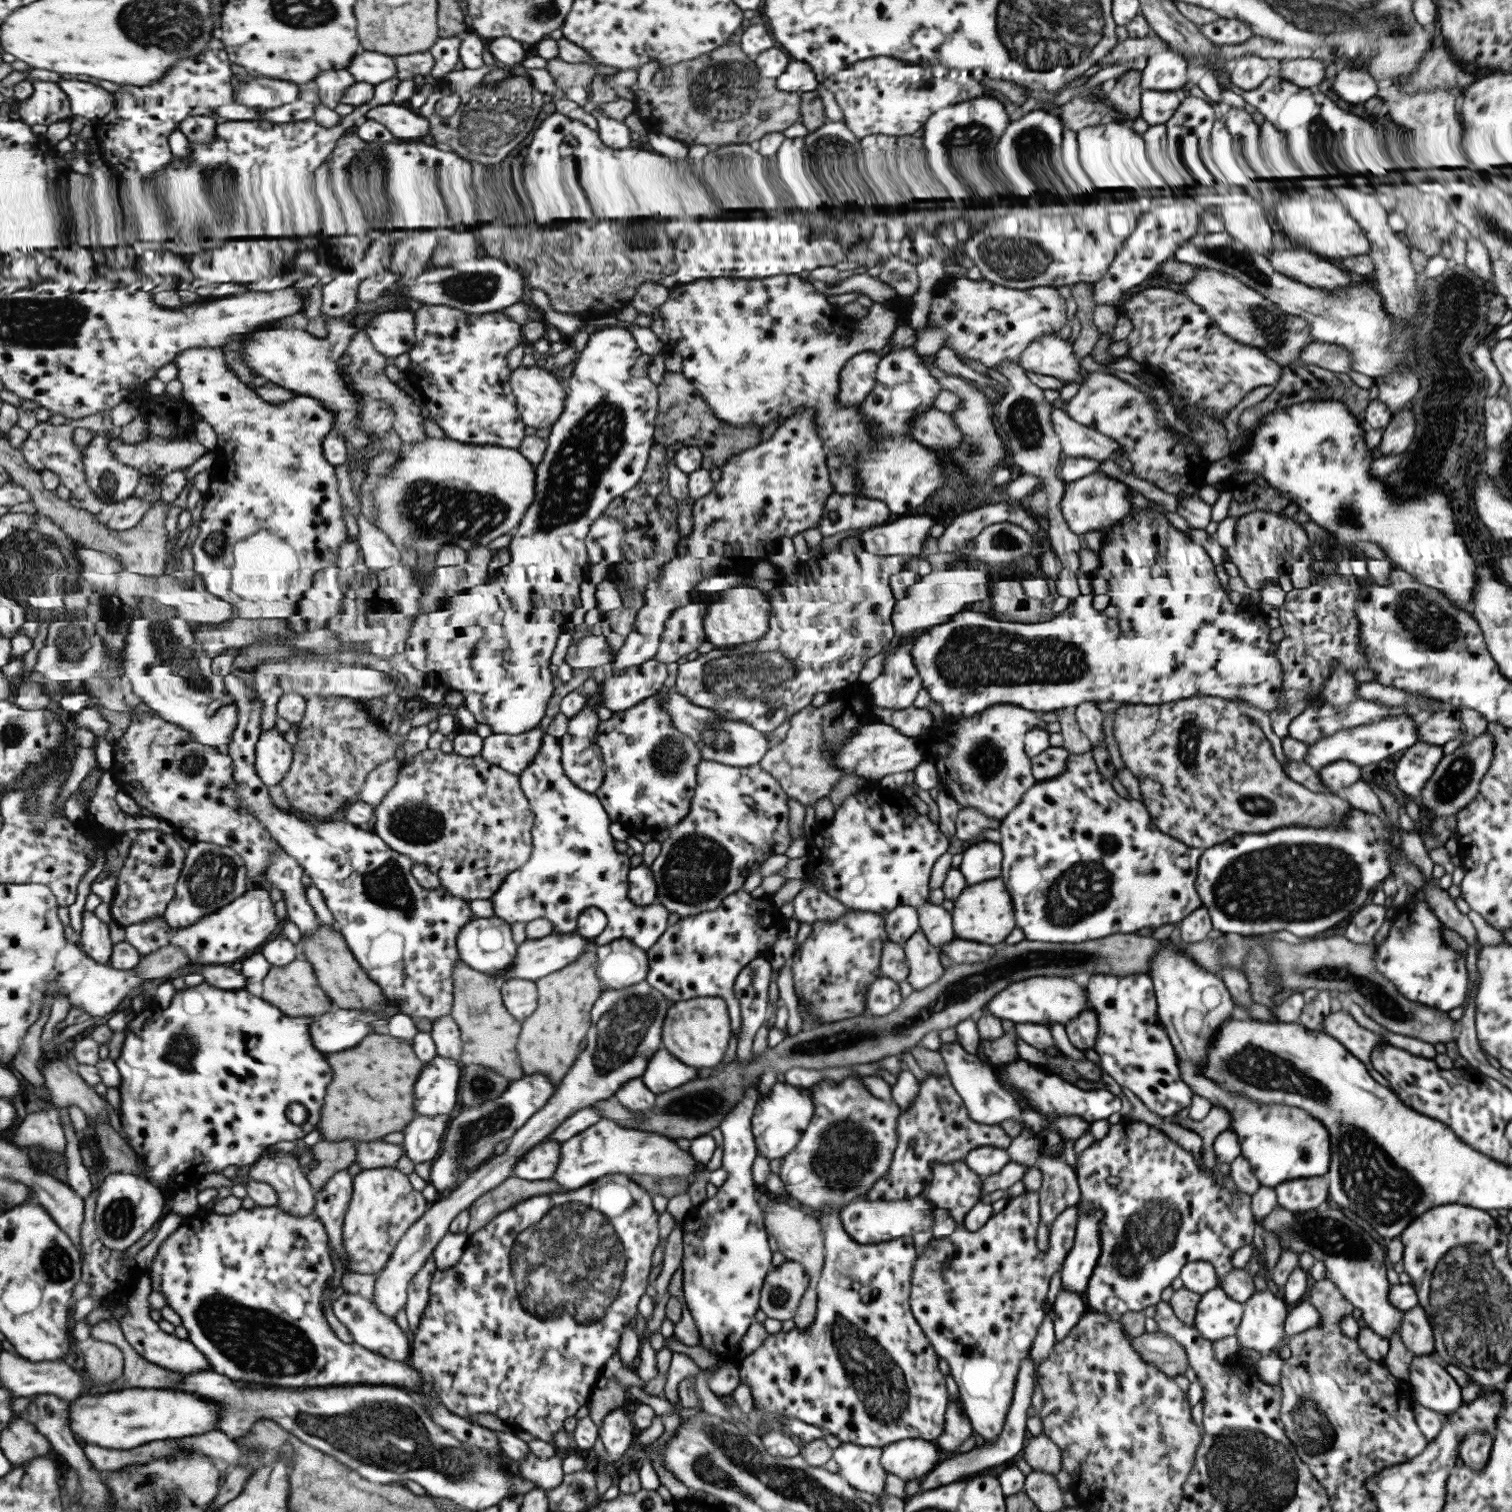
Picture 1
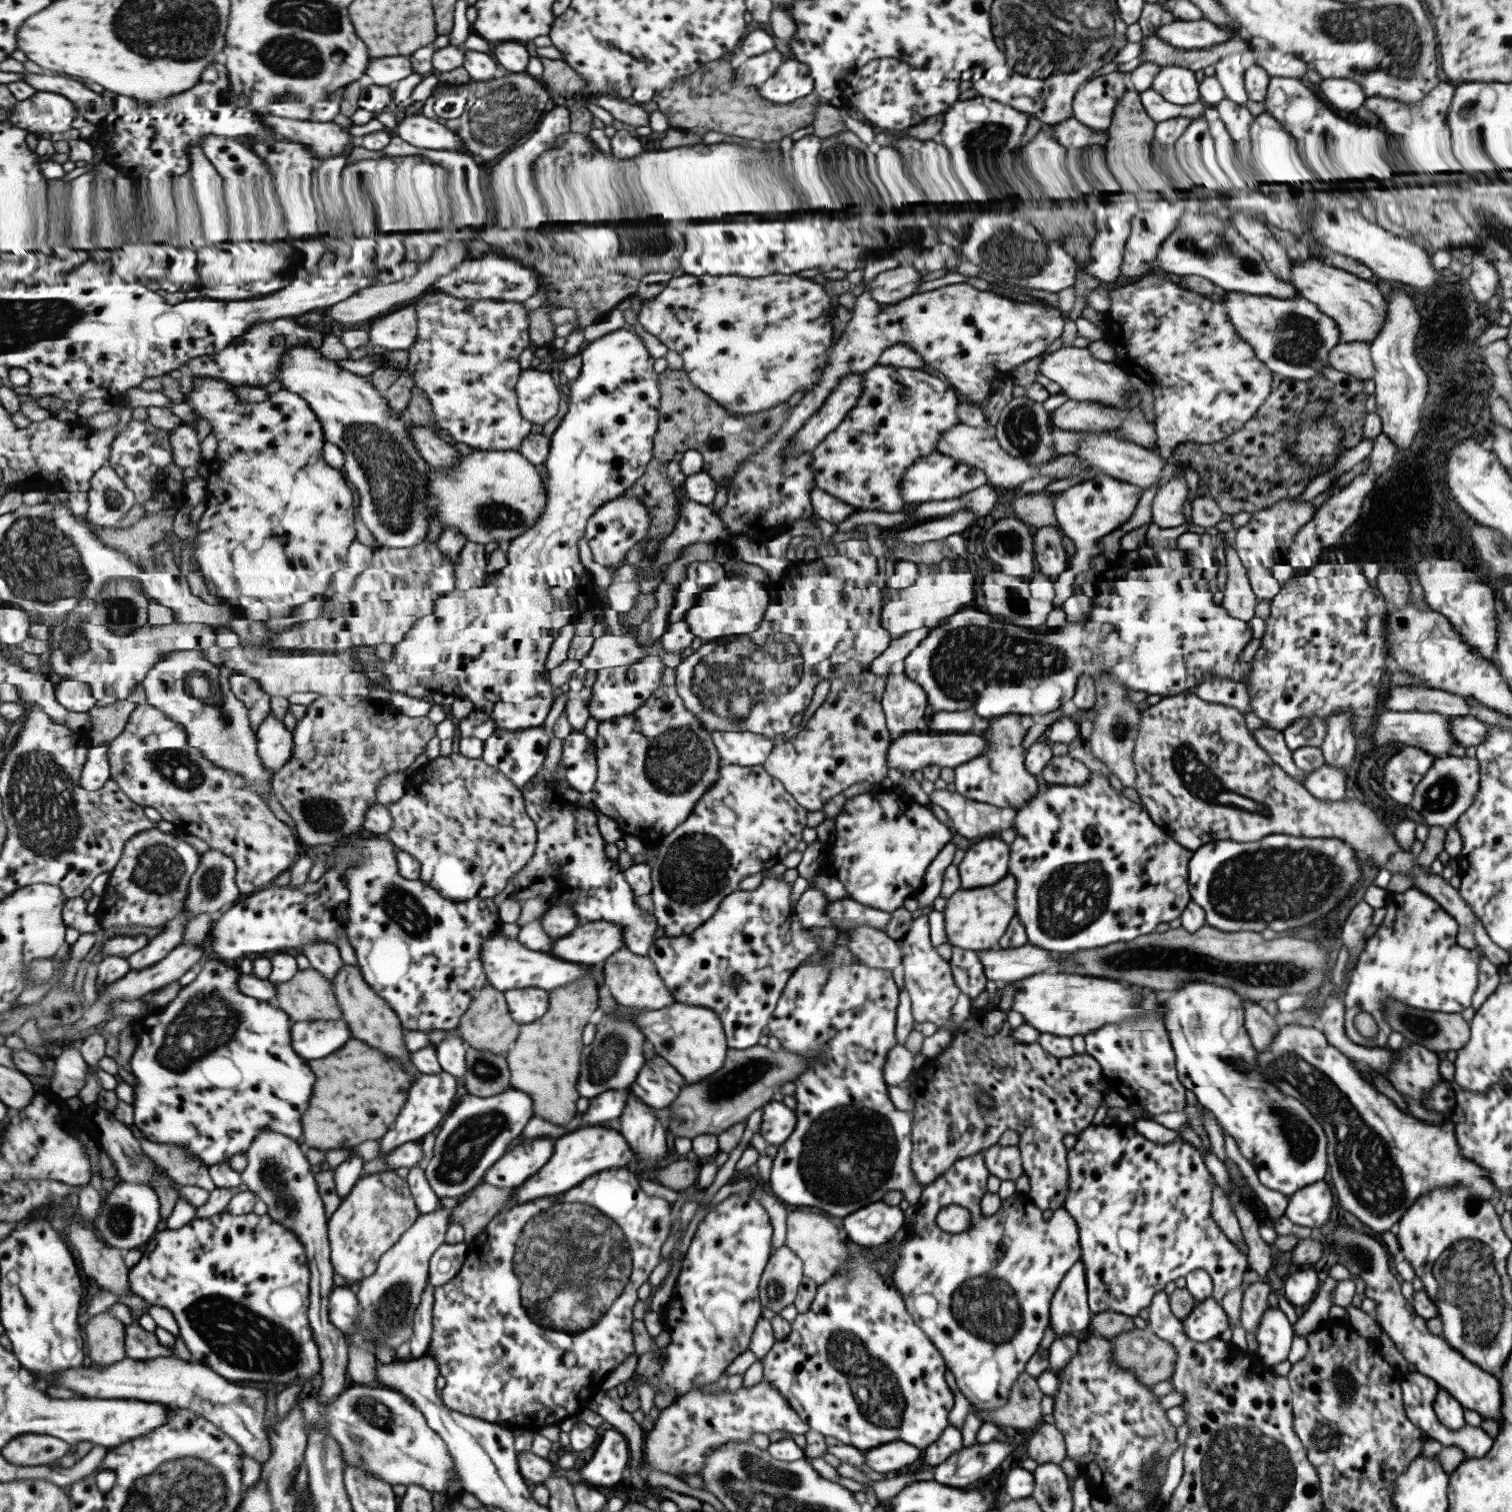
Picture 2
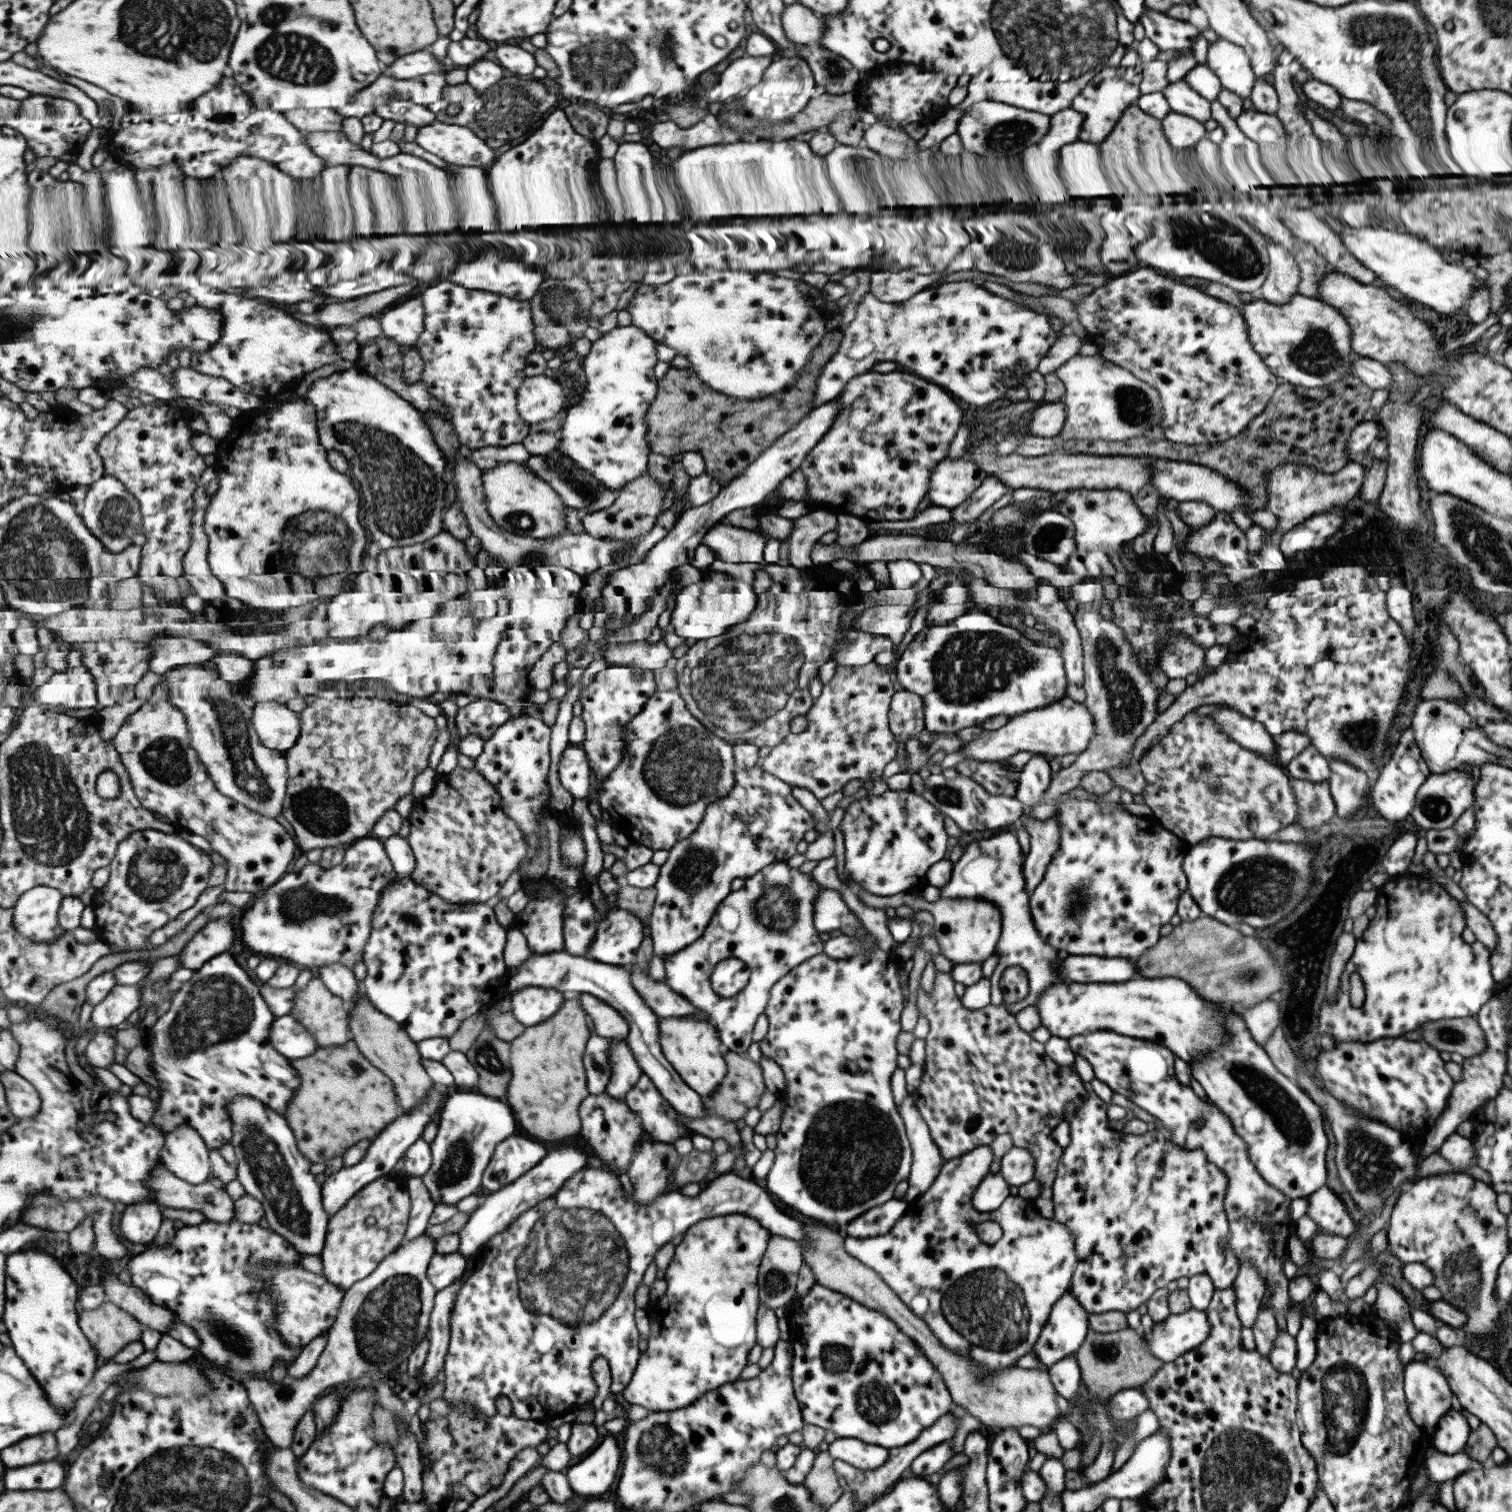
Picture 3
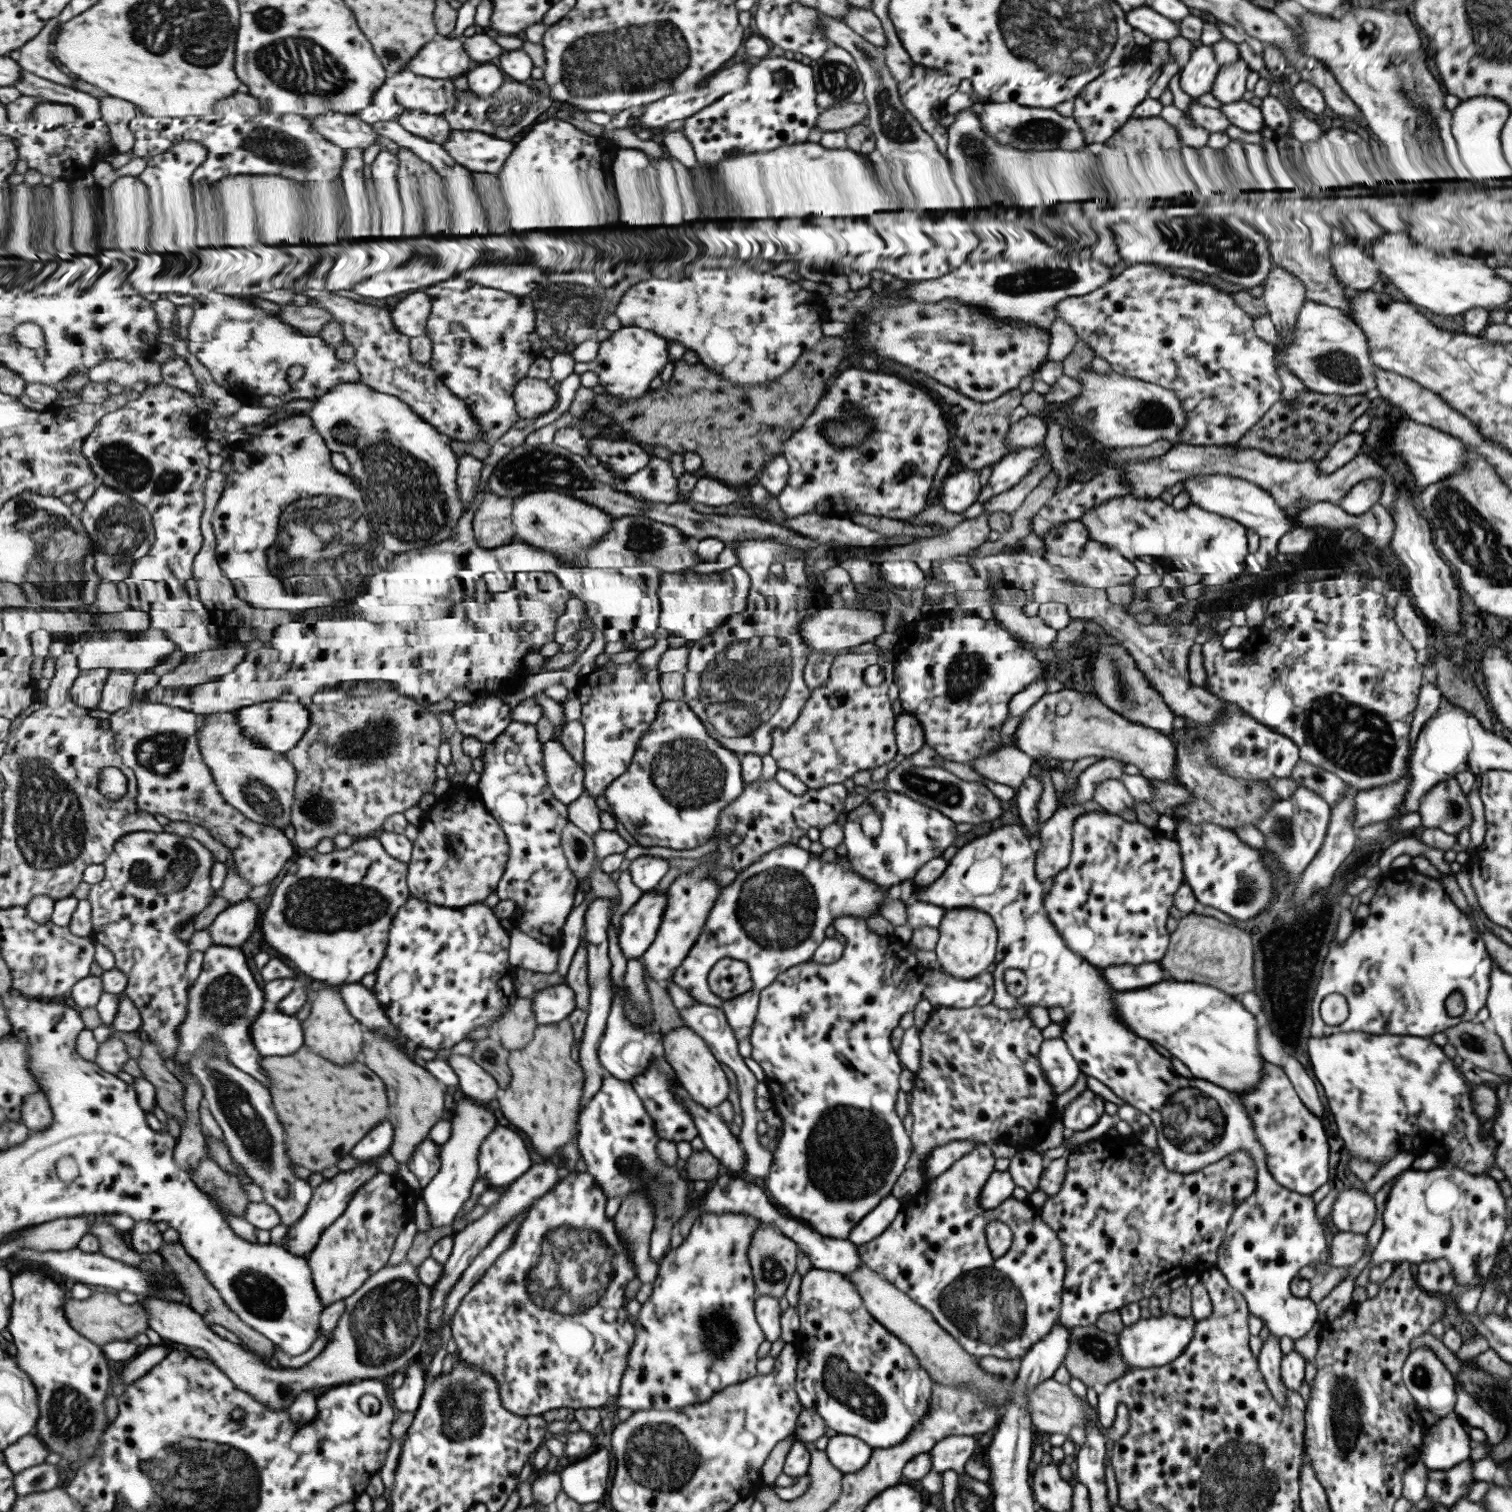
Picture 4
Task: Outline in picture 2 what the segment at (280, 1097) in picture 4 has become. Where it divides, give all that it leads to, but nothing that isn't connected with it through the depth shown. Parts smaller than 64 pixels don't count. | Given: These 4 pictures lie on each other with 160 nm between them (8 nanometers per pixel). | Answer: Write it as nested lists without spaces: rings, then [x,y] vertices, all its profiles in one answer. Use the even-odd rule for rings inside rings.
[[[354,1036],[350,1040],[350,1042],[346,1043],[346,1046],[344,1046],[343,1048],[340,1048],[340,1050],[336,1050],[334,1054],[326,1056],[325,1058],[322,1058],[322,1059],[310,1060],[310,1065],[311,1065],[311,1068],[316,1072],[316,1074],[319,1074],[319,1080],[318,1080],[319,1088],[317,1088],[317,1082],[316,1082],[316,1087],[314,1088],[315,1100],[313,1100],[313,1096],[312,1096],[312,1099],[310,1100],[311,1102],[310,1110],[304,1113],[303,1124],[304,1124],[304,1138],[305,1138],[304,1147],[305,1148],[308,1147],[311,1149],[317,1149],[317,1150],[322,1150],[323,1152],[326,1152],[329,1150],[339,1150],[339,1149],[349,1149],[349,1148],[352,1149],[355,1146],[361,1144],[364,1140],[380,1140],[387,1134],[387,1132],[391,1130],[391,1127],[394,1126],[396,1122],[398,1122],[398,1118],[400,1113],[402,1112],[402,1108],[406,1106],[407,1099],[410,1098],[410,1090],[413,1084],[412,1084],[412,1080],[410,1079],[410,1074],[403,1068],[403,1065],[399,1061],[396,1061],[393,1057],[390,1057],[387,1053],[384,1053],[381,1049],[372,1047],[370,1044],[367,1044],[364,1040],[356,1039]]]

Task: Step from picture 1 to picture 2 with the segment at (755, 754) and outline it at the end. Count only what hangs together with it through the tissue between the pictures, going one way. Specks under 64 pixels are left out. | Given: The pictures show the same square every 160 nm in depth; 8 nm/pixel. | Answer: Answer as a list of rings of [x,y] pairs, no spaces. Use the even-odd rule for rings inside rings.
[[[709,732],[721,765],[762,765],[773,747],[771,740],[751,732]]]

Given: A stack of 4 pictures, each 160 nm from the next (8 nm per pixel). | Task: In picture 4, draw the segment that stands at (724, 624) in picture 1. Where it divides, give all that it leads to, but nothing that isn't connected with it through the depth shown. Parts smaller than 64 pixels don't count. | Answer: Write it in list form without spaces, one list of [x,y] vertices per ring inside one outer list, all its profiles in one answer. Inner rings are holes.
[[[736,564],[710,574],[662,572],[659,586],[656,588],[660,606],[658,626],[669,635],[680,636],[689,643],[703,639],[722,625],[729,615],[736,615],[746,607],[749,587],[747,573]]]

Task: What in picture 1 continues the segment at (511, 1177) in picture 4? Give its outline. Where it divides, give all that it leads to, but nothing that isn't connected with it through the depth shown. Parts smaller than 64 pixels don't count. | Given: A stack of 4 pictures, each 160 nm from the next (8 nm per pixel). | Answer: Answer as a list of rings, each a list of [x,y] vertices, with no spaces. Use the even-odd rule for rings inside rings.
[[[545,1140],[531,1150],[529,1155],[515,1168],[513,1173],[523,1180],[553,1179],[561,1165],[561,1145],[558,1141]]]

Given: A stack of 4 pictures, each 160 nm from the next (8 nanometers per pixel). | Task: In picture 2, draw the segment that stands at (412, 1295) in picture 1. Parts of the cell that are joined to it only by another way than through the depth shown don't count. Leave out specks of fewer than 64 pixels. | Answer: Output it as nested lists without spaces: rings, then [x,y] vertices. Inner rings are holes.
[[[433,1284],[425,1288],[421,1304],[415,1312],[413,1325],[413,1336],[410,1340],[411,1358],[423,1358],[431,1346],[431,1339],[434,1329],[434,1293],[436,1288]]]

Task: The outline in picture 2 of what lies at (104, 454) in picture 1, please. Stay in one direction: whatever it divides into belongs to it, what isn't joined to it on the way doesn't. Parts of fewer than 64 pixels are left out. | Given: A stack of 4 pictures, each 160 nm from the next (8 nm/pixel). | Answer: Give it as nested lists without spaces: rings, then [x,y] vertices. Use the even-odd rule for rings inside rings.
[[[107,464],[91,479],[88,502],[87,516],[94,525],[117,527],[138,500],[115,468]]]

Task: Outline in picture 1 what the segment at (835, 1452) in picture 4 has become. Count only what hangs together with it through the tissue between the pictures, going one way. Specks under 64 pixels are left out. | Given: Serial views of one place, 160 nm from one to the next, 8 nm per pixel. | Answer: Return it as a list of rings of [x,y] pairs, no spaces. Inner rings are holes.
[[[905,1439],[891,1443],[882,1448],[879,1462],[889,1472],[906,1481],[912,1487],[917,1481],[924,1477],[939,1461],[940,1450],[932,1441],[923,1439]]]

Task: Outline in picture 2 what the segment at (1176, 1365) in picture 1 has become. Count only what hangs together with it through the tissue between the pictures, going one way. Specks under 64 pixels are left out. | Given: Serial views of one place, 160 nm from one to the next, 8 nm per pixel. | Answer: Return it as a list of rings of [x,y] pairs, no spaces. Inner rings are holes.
[[[1149,1328],[1131,1330],[1109,1338],[1112,1344],[1112,1361],[1126,1371],[1133,1371],[1135,1378],[1148,1387],[1171,1378],[1176,1363],[1176,1352],[1172,1344],[1155,1336]]]

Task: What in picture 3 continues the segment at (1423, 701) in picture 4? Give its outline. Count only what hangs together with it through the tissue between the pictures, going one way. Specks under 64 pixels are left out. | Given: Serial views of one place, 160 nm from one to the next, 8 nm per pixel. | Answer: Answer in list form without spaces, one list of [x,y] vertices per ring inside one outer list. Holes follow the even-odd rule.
[[[1409,726],[1401,733],[1396,746],[1378,770],[1378,777],[1369,791],[1371,808],[1387,820],[1405,819],[1413,810],[1417,789],[1429,773],[1426,762],[1421,758],[1420,751],[1413,741],[1413,729]]]

